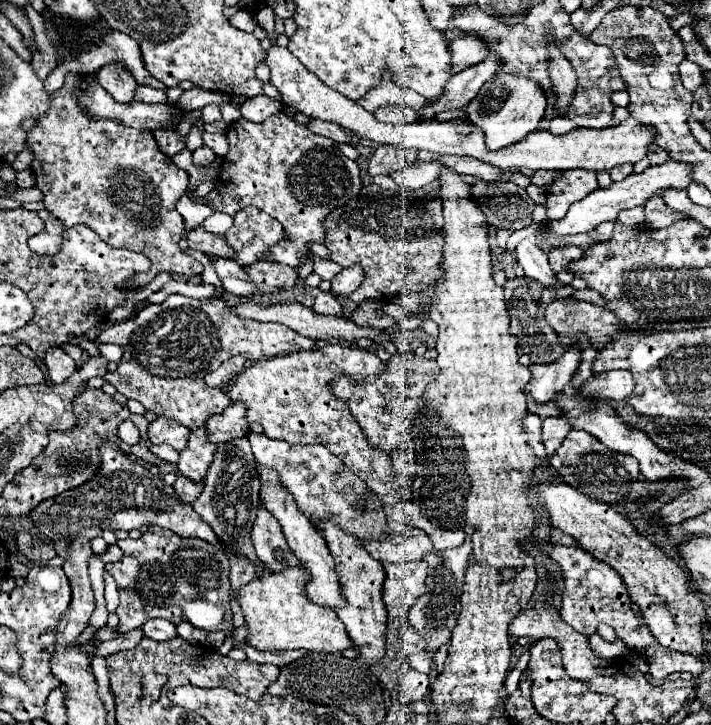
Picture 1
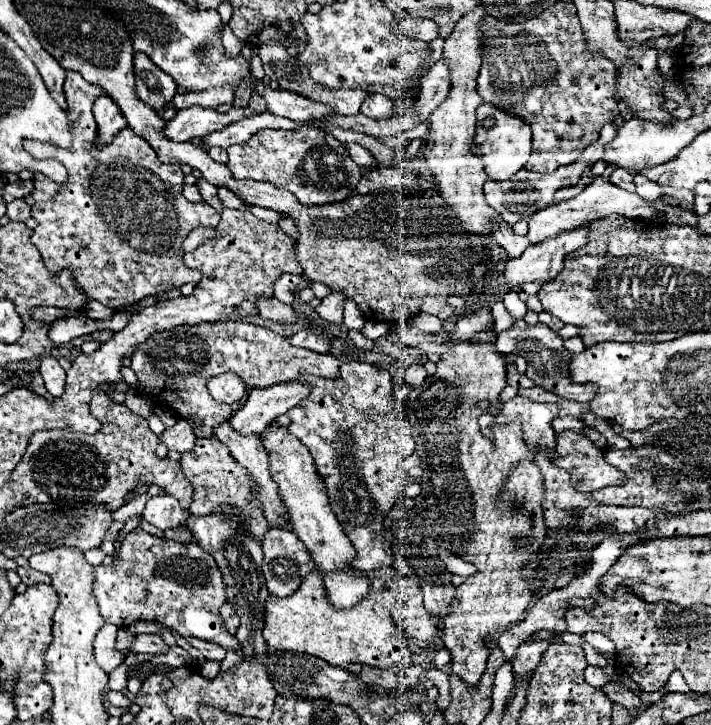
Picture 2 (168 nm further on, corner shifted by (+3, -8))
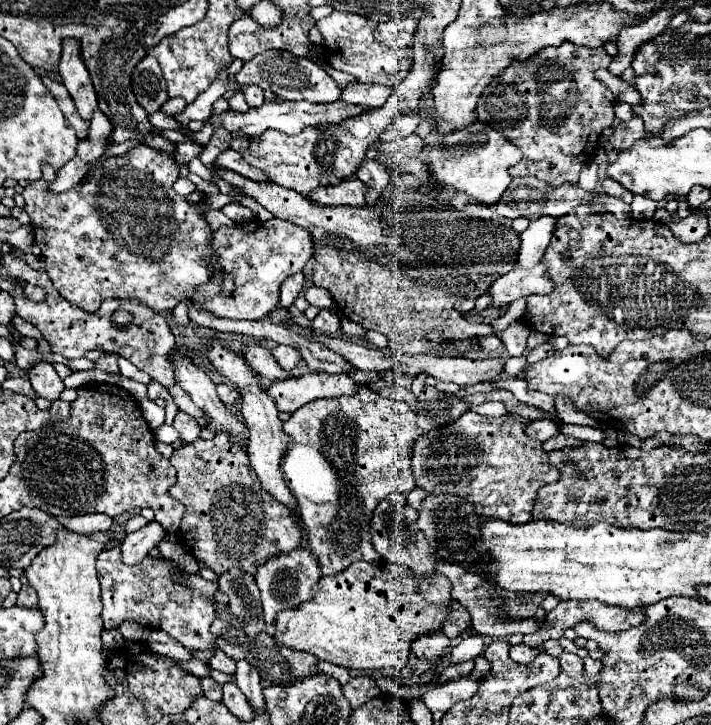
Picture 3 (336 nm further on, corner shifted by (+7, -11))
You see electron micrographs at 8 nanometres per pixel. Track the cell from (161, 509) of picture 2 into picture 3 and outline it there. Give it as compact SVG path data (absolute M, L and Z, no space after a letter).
M150 521L146 527L142 527L136 533L128 533L124 539L124 545L120 547L122 563L124 565L140 563L148 555L148 551L158 545L158 541L164 537L164 533L166 531L156 521Z

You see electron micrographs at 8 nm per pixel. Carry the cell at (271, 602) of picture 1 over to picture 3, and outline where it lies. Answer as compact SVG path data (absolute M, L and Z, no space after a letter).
M386 559L374 563L356 561L340 575L322 577L318 581L318 593L314 595L312 601L302 603L302 607L298 609L282 611L274 625L274 639L278 645L312 653L322 661L342 665L346 669L368 669L368 671L382 667L402 669L408 663L410 643L416 637L442 631L448 619L448 607L452 605L450 591L452 583L438 571L430 577L420 577L412 575L412 571L406 565L388 563Z

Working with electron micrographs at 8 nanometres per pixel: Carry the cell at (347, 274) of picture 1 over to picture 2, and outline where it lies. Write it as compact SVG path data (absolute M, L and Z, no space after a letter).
M332 292L326 298L322 298L320 306L316 308L316 312L320 314L320 318L324 322L330 324L342 324L342 310L344 310L344 292Z

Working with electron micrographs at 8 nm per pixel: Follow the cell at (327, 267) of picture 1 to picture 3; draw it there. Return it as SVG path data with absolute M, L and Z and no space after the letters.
M310 287L304 297L308 299L310 305L316 305L316 307L320 307L320 309L330 309L330 307L334 307L334 301L332 301L330 293L328 293L326 289L322 289L322 287Z

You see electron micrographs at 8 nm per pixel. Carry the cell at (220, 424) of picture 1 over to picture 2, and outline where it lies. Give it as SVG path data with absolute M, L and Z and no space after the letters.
M272 384L268 388L252 388L248 400L230 418L230 424L242 436L260 436L262 430L280 414L286 414L302 398L308 396L304 384Z

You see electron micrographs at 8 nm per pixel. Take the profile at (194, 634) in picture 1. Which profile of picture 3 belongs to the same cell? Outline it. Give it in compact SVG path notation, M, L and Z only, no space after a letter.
M218 649L214 653L214 657L210 659L210 667L216 669L216 671L222 671L222 673L230 673L230 675L236 673L236 661L230 659L226 653L222 653Z

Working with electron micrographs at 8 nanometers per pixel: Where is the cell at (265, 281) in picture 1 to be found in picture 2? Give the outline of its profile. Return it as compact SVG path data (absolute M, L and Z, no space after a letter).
M282 274L276 278L274 284L274 298L278 298L284 304L292 304L294 296L296 296L296 288L300 286L302 276L296 274Z

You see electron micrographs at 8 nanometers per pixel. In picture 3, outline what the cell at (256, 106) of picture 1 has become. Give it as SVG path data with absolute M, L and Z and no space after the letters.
M248 85L248 87L242 87L240 91L242 91L242 95L244 95L244 99L246 99L246 103L250 107L260 107L264 103L264 95L262 95L262 89L260 87Z

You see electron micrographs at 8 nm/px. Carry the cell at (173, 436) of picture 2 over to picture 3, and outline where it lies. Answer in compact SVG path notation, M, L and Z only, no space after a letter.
M178 411L178 413L176 413L172 425L174 425L176 431L180 433L180 439L184 439L186 443L196 441L196 439L200 437L200 431L202 431L202 427L198 425L198 421L196 421L194 417L186 415L184 411Z

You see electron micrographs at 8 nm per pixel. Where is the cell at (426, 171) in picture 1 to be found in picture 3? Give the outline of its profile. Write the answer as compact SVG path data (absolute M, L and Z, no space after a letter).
M346 179L344 183L338 183L336 187L320 187L320 191L312 191L308 199L318 205L328 205L328 207L338 207L338 205L362 207L364 191L366 187L360 179Z

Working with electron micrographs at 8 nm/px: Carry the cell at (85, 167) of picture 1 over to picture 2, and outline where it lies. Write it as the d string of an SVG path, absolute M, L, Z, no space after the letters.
M68 70L64 82L64 96L68 102L66 114L72 128L70 148L56 148L54 144L40 140L24 140L24 150L36 160L60 160L68 170L68 180L62 184L50 180L46 174L34 172L32 198L36 200L36 204L32 206L32 216L36 218L38 226L34 228L32 244L38 248L50 272L60 272L62 268L74 270L80 288L84 288L90 298L116 310L134 304L146 296L162 296L164 292L180 288L186 282L198 282L198 270L192 270L182 262L180 246L192 228L216 226L220 222L220 214L212 206L188 202L182 196L184 174L180 166L164 166L156 158L156 152L150 148L150 144L136 136L129 127L116 134L112 144L100 148L100 144L94 142L98 124L92 114L92 104L100 94L100 86L92 86L78 72Z

